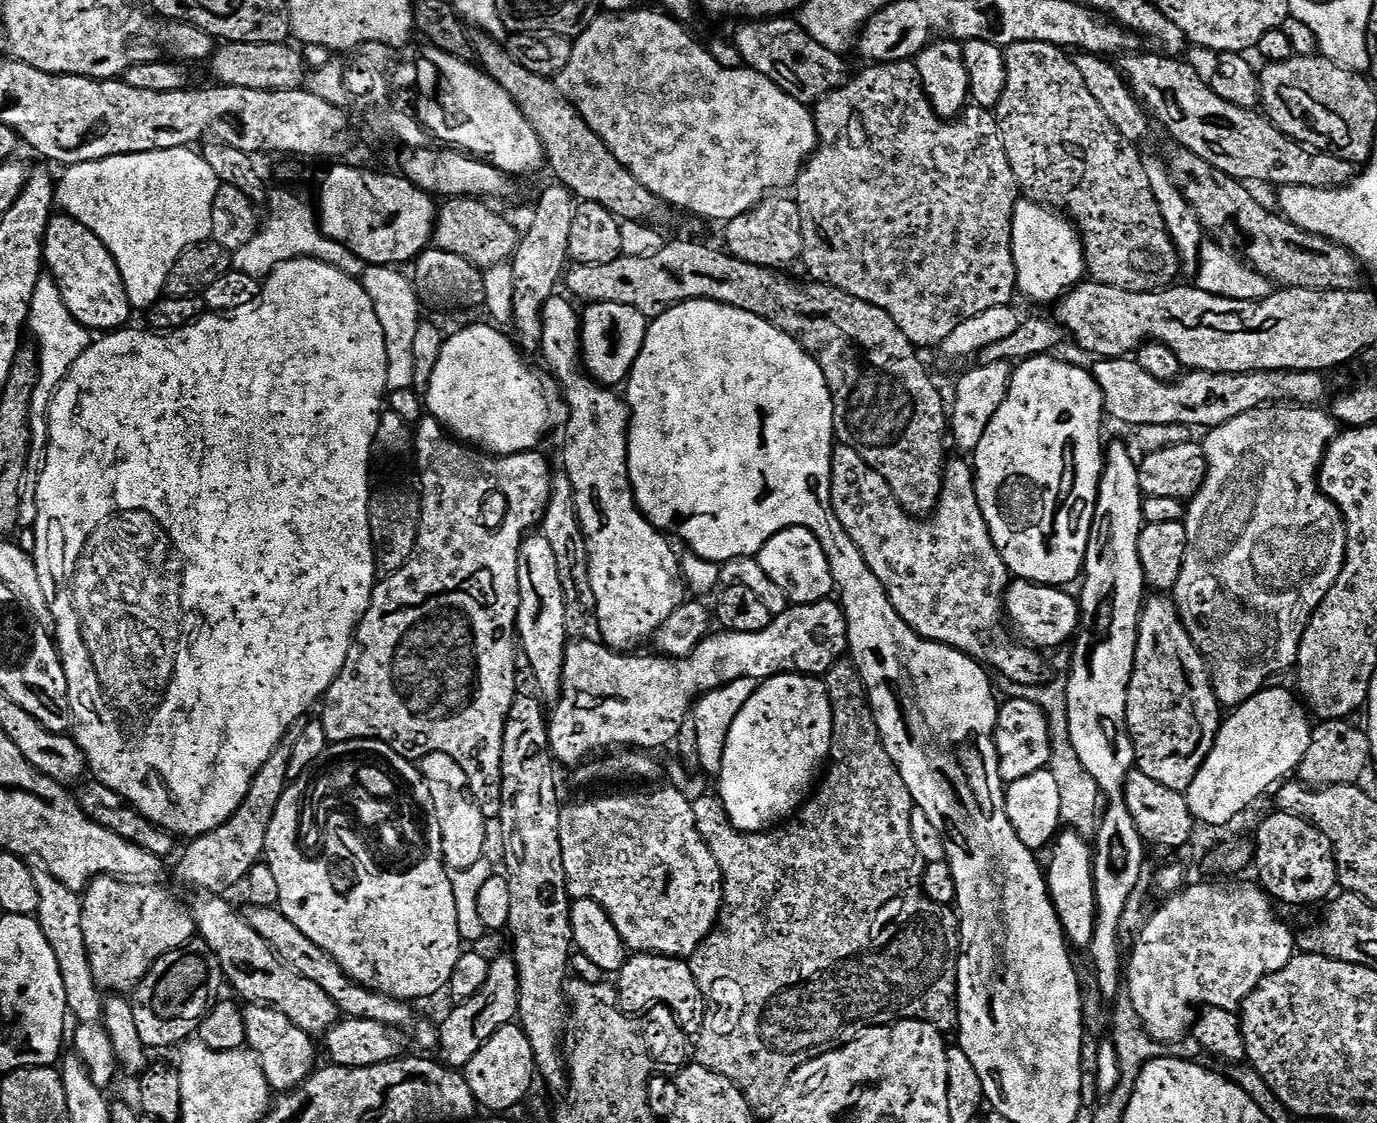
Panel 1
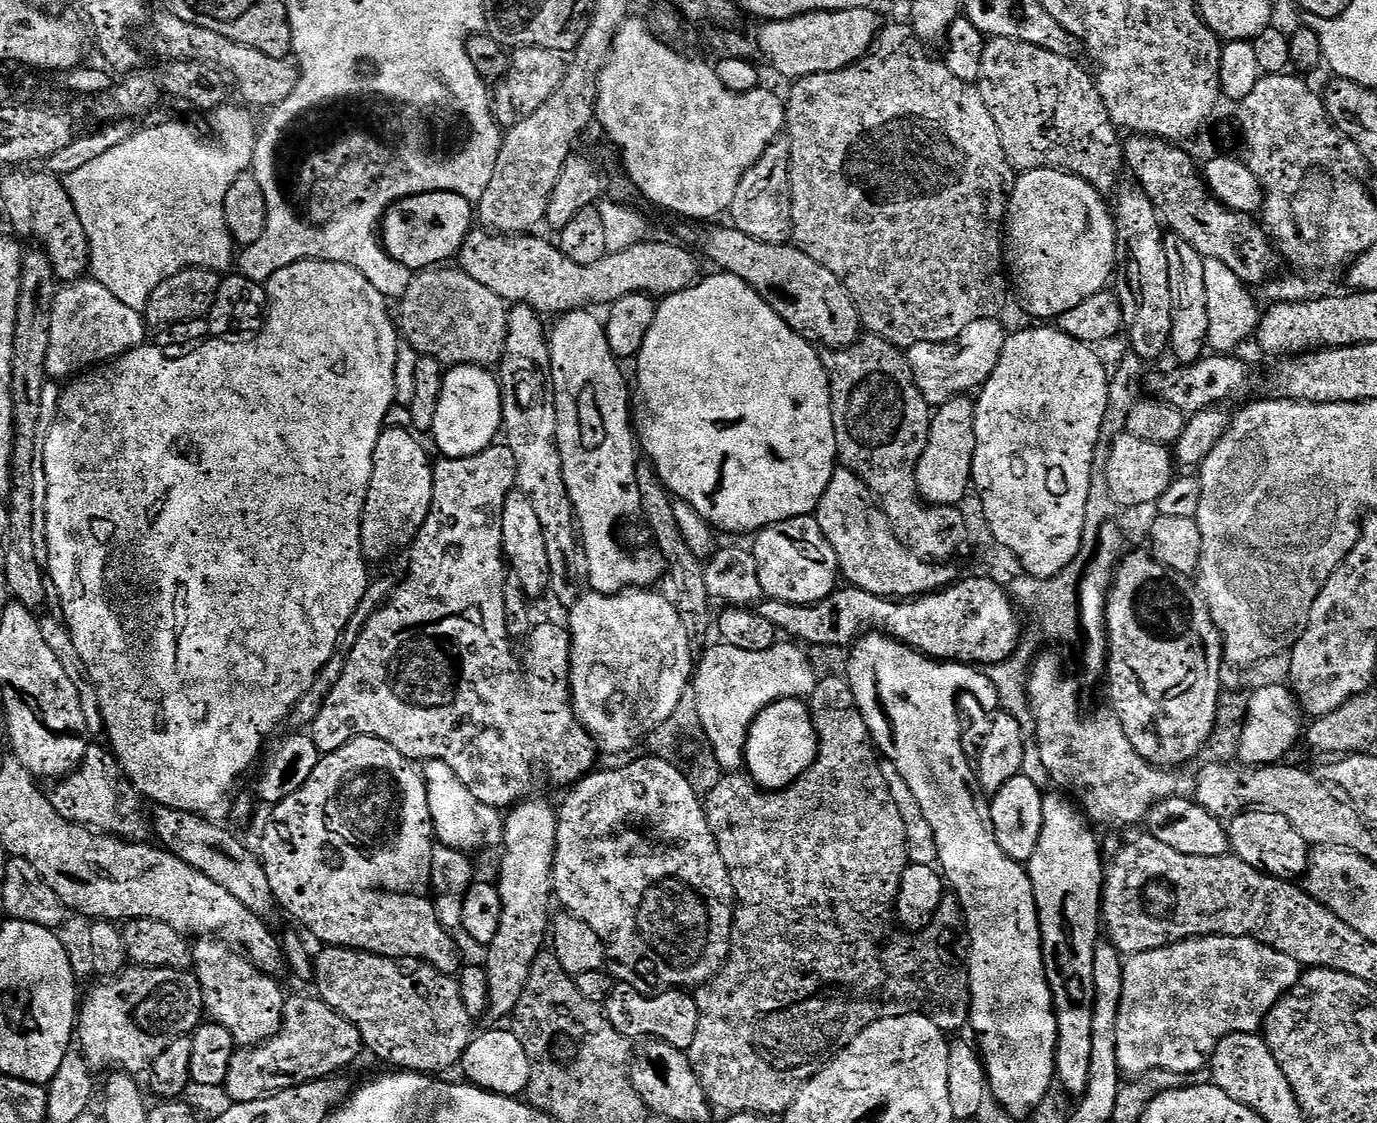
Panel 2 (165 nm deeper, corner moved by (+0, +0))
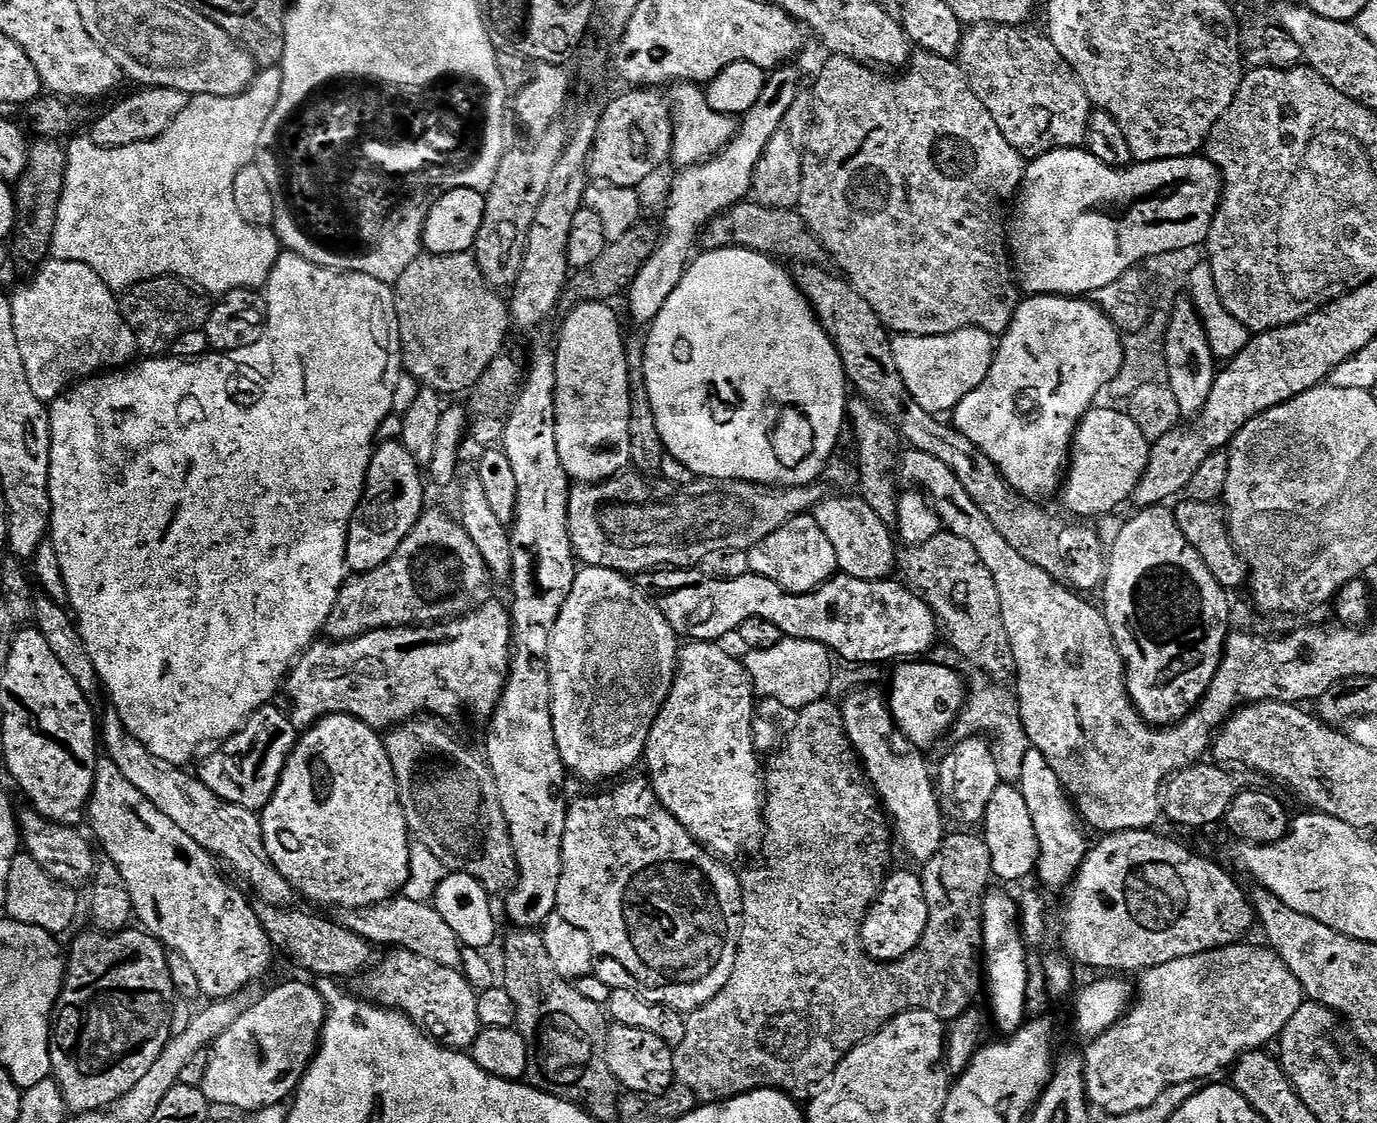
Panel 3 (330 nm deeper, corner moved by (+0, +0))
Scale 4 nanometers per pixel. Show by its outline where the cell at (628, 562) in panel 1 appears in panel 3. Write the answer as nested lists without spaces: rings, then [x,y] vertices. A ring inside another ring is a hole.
[[[611,303],[578,304],[564,320],[560,328],[560,341],[555,341],[556,354],[556,437],[558,438],[558,458],[566,470],[569,481],[576,484],[601,484],[611,476],[618,476],[631,465],[630,456],[630,382],[627,380],[626,350],[624,349],[625,333],[620,333],[620,320],[612,309]]]

